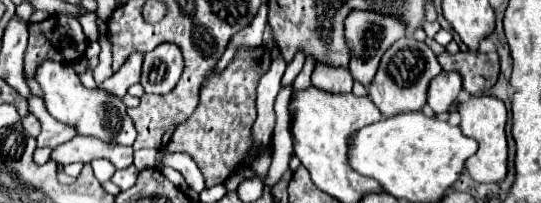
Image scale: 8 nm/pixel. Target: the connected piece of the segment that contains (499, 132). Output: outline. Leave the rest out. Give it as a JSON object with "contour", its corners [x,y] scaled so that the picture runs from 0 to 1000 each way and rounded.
{"contour":[[[869,473],[861,502],[847,502],[847,562],[850,562],[850,640],[876,680],[884,700],[884,749],[861,788],[861,837],[865,857],[880,887],[880,897],[924,897],[932,887],[935,847],[939,847],[939,709],[935,709],[935,591],[939,591],[939,552],[928,493],[913,483],[913,473]]]}

